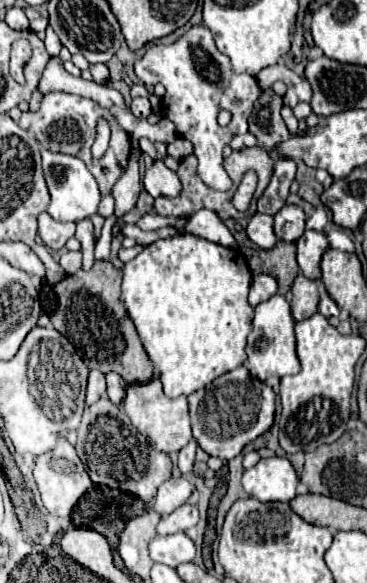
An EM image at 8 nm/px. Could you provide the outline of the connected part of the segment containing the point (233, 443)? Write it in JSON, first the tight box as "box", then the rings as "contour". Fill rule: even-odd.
{"box":[189,372,275,460],"contour":[[[227,372],[207,384],[203,390],[197,390],[189,396],[189,414],[193,426],[193,438],[209,454],[221,460],[235,458],[245,444],[261,436],[273,426],[275,414],[275,394],[273,390],[259,382],[257,378],[247,376],[247,380],[235,380],[233,372]]]}

